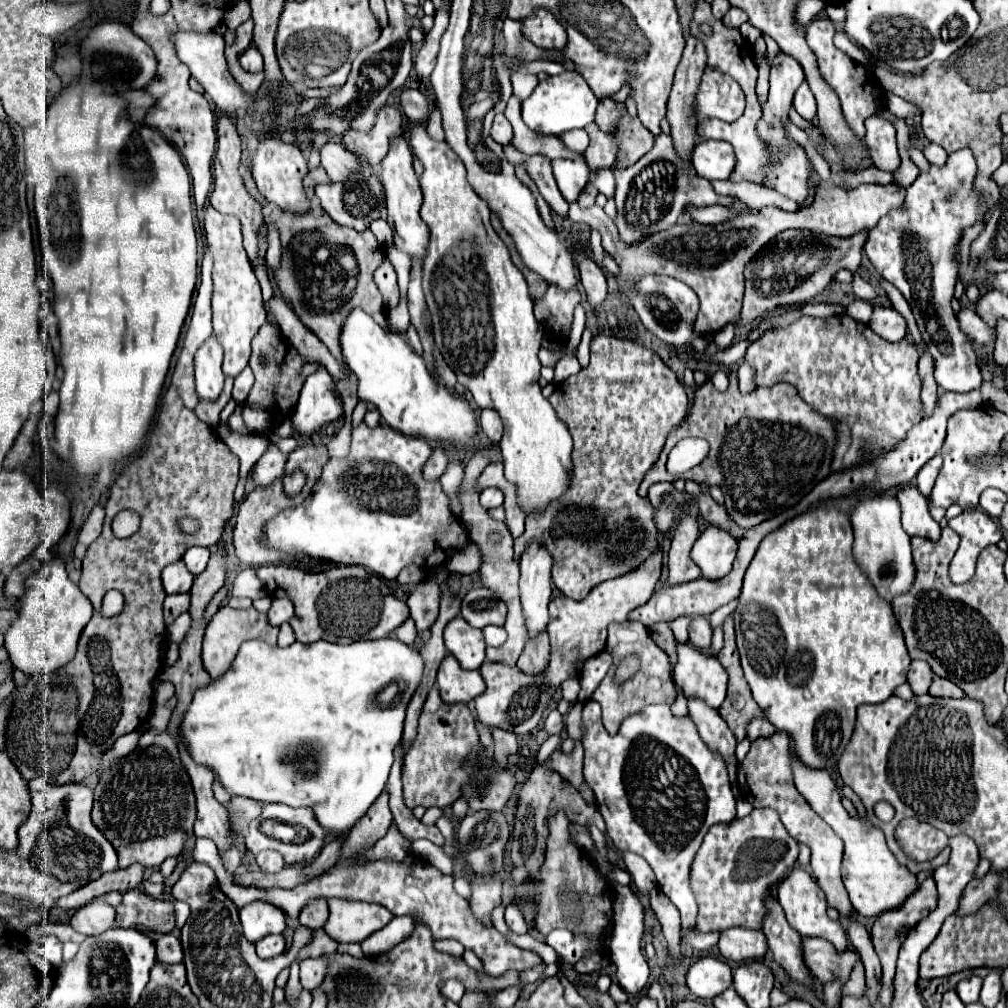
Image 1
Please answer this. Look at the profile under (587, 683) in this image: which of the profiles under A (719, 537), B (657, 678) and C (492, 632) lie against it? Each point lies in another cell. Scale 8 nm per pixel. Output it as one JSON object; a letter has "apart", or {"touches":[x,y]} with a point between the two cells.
{"A":"apart","B":{"touches":[601,680]},"C":"apart"}

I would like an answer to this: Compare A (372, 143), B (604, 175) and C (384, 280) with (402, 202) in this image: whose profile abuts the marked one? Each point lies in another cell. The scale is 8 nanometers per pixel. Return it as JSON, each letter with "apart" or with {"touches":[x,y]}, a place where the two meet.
{"A":{"touches":[387,150]},"B":"apart","C":"apart"}

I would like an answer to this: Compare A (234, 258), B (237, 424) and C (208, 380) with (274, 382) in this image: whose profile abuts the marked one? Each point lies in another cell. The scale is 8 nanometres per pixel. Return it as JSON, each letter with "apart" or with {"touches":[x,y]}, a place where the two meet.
{"A":{"touches":[252,341]},"B":{"touches":[244,419]},"C":"apart"}

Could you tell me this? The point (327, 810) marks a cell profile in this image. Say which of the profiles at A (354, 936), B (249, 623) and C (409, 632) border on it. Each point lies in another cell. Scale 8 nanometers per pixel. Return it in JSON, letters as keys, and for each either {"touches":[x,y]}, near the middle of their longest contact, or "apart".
{"A":"apart","B":{"touches":[239,648]},"C":{"touches":[401,641]}}

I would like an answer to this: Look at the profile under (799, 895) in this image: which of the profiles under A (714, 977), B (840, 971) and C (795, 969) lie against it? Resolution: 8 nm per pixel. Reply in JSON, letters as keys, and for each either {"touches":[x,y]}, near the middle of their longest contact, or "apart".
{"A":"apart","B":{"touches":[828,942]},"C":{"touches":[785,916]}}

